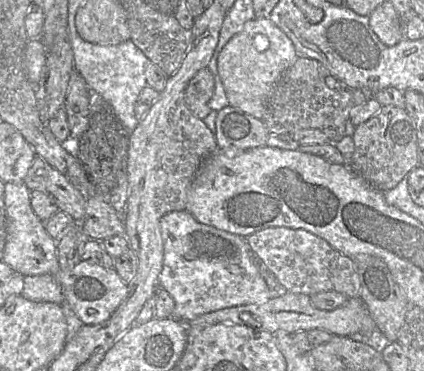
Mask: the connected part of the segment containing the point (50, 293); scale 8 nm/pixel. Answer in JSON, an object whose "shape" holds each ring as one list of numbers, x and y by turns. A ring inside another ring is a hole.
{"shape":[[52,274,24,276,21,295,34,302,52,302,62,305,64,301,59,280]]}

